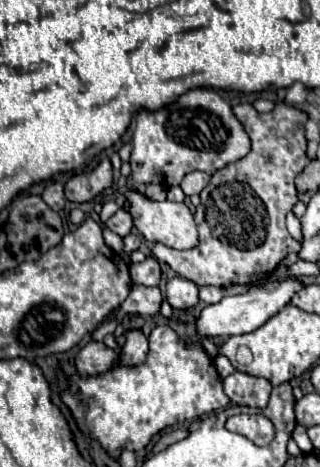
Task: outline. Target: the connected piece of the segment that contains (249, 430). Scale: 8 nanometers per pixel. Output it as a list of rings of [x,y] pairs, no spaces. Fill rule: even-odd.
[[[235,415],[235,417],[229,417],[225,427],[229,431],[235,431],[235,433],[245,435],[255,445],[261,445],[261,433],[257,429],[257,415]]]

